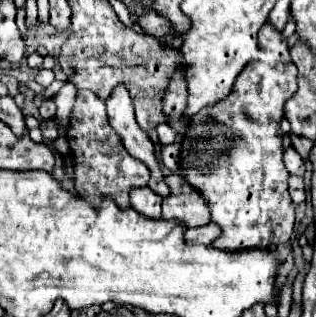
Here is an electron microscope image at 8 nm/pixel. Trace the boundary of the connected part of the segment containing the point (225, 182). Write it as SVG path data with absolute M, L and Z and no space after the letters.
M269 23L260 29L258 44L261 49L259 59L245 65L243 73L235 79L231 93L219 101L219 105L209 105L187 121L179 153L179 175L201 193L209 205L211 223L221 229L221 235L211 243L211 247L231 253L245 249L271 249L287 243L295 223L295 203L287 191L289 173L283 165L283 135L279 123L287 97L297 89L297 69L289 57L287 41Z

